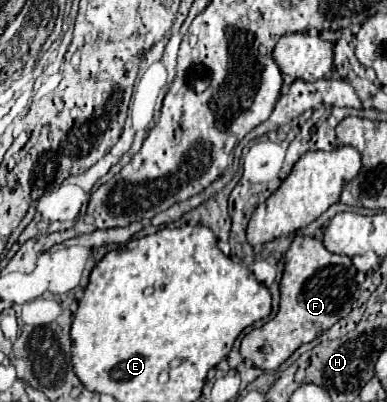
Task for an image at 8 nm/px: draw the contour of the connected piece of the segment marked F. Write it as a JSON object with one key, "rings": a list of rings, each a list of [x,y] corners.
{"rings":[[[297,234],[285,254],[285,270],[281,278],[281,302],[275,318],[259,328],[253,328],[241,340],[241,356],[251,360],[255,368],[275,370],[283,364],[299,346],[315,340],[327,332],[335,322],[351,312],[355,300],[355,266],[351,258],[329,252],[321,240]]]}

